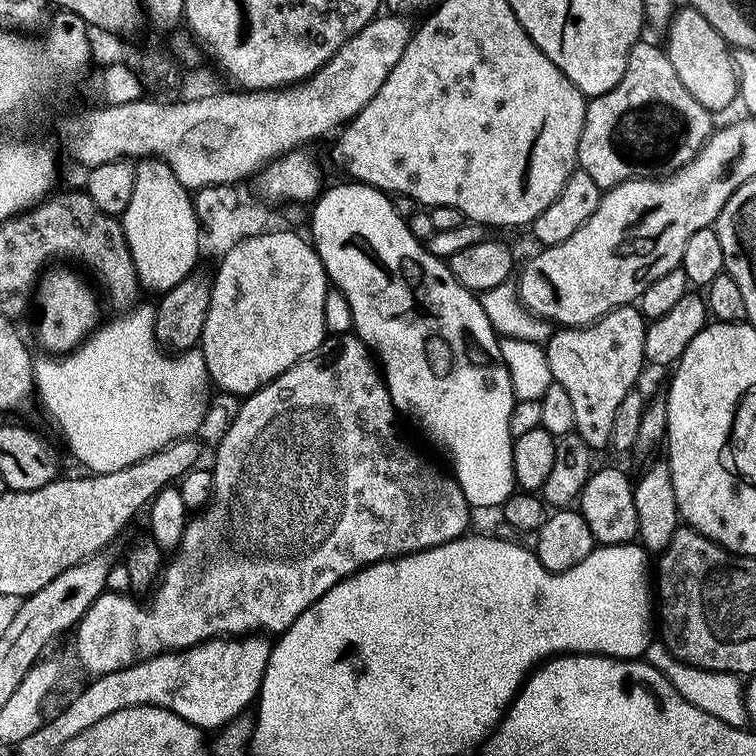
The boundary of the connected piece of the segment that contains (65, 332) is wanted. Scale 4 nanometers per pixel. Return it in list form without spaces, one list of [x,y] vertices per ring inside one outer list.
[[[52,266],[41,272],[34,289],[34,312],[35,308],[36,340],[48,354],[75,353],[101,323],[100,304],[91,286],[68,266]]]

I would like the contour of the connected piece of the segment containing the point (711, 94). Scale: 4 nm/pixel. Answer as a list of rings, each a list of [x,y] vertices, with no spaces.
[[[681,7],[673,15],[666,35],[666,51],[674,66],[674,74],[678,74],[678,82],[690,90],[690,94],[701,106],[713,114],[719,114],[723,108],[737,103],[738,85],[733,49],[724,41],[722,34],[718,34],[718,30],[714,30],[714,26],[710,26],[710,22],[698,14],[698,10]]]

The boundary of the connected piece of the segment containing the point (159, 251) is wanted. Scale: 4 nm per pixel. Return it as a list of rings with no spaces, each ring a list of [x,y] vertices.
[[[146,158],[136,164],[134,194],[130,194],[130,206],[126,206],[122,223],[141,289],[163,294],[192,275],[197,267],[196,256],[201,255],[200,224],[189,189],[174,178],[164,161]]]

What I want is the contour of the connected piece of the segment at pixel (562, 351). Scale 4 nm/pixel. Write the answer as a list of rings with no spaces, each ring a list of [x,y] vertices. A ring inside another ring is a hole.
[[[624,304],[621,308],[611,308],[591,324],[561,327],[546,341],[552,379],[566,390],[574,405],[574,431],[594,450],[609,447],[618,406],[622,406],[622,398],[637,387],[636,379],[646,368],[645,327],[646,321],[639,307]]]

